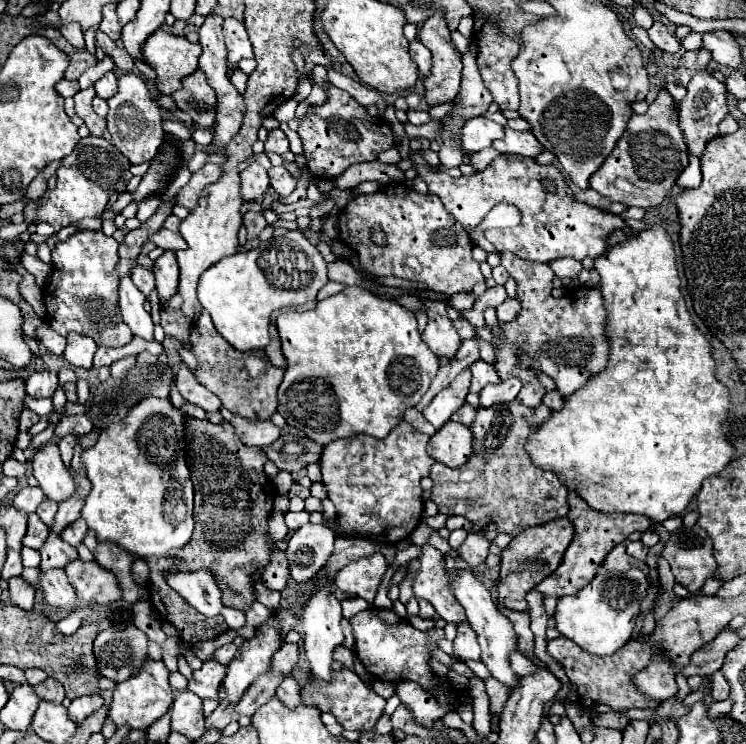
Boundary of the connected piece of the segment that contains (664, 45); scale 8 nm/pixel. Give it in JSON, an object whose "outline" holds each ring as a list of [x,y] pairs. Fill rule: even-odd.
{"outline":[[[657,21],[647,33],[649,33],[649,39],[665,53],[677,53],[681,49],[681,41],[675,37],[673,29],[661,21]]]}

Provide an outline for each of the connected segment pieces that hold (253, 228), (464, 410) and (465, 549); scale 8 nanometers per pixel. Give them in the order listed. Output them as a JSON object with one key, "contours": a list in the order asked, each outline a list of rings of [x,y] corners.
{"contours":[[[[249,211],[249,213],[245,213],[245,221],[243,223],[247,227],[247,239],[249,241],[257,239],[259,233],[267,227],[267,221],[265,221],[265,217],[263,217],[261,211]]],[[[467,403],[457,413],[451,415],[451,421],[459,421],[459,423],[465,423],[465,425],[471,425],[473,419],[475,419],[475,409]]],[[[471,533],[467,539],[465,539],[465,543],[459,547],[459,551],[457,551],[465,561],[467,561],[467,565],[473,569],[473,567],[477,567],[479,563],[483,563],[485,559],[487,559],[487,555],[489,555],[489,541],[483,537],[483,535],[479,535],[479,533]]]]}

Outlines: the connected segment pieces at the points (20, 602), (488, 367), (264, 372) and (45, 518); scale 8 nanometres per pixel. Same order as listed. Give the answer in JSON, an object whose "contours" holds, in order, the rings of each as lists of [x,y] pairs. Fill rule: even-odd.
{"contours":[[[[13,577],[9,581],[9,599],[17,607],[31,611],[33,609],[33,595],[35,595],[35,589],[27,581],[23,581],[21,577]]],[[[477,361],[477,363],[473,363],[469,369],[471,369],[471,373],[473,373],[473,381],[471,381],[469,391],[477,391],[477,393],[479,393],[485,385],[489,385],[489,383],[499,383],[499,373],[497,373],[497,369],[495,369],[491,363]]],[[[207,311],[201,313],[201,317],[195,321],[189,337],[189,345],[193,355],[197,357],[199,365],[193,369],[193,375],[201,385],[205,385],[209,391],[213,391],[225,409],[229,409],[235,415],[253,419],[253,421],[265,421],[277,411],[277,389],[283,381],[283,369],[267,363],[267,357],[263,351],[251,351],[251,353],[241,353],[233,349],[213,327],[213,321]],[[253,359],[259,363],[259,375],[251,375],[251,365]]],[[[47,499],[47,501],[43,501],[39,507],[37,507],[37,515],[41,517],[41,521],[45,523],[45,525],[53,525],[53,519],[55,519],[55,513],[57,513],[57,503],[55,501],[51,501],[51,499]]]]}

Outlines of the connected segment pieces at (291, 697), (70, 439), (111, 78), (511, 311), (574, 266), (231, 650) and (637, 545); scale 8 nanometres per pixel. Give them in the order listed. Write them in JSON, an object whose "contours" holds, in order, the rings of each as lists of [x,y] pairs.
{"contours":[[[[291,673],[283,675],[283,679],[281,679],[279,687],[277,687],[277,697],[281,697],[291,707],[301,703],[301,687],[299,687],[297,679]]],[[[67,435],[59,441],[59,451],[61,451],[61,459],[63,463],[69,467],[71,463],[71,457],[73,457],[73,451],[75,451],[75,437],[73,435]]],[[[109,71],[105,77],[101,77],[95,83],[95,91],[97,91],[97,97],[101,97],[101,99],[113,97],[117,93],[117,73]]],[[[505,299],[497,307],[497,319],[499,319],[499,323],[511,323],[511,321],[517,319],[519,311],[521,311],[521,305],[519,305],[517,299]]],[[[567,257],[567,259],[555,259],[555,261],[551,261],[549,263],[549,267],[553,269],[553,273],[557,275],[557,277],[569,277],[569,279],[575,279],[581,271],[583,271],[583,265],[579,263],[579,261],[575,261],[575,259],[571,259],[571,257]]],[[[227,643],[227,645],[223,645],[223,647],[219,647],[219,649],[215,651],[213,659],[227,665],[227,663],[235,657],[235,653],[237,653],[237,645],[235,645],[235,643]]],[[[627,541],[625,543],[627,545],[627,553],[631,555],[631,557],[635,557],[635,559],[639,559],[639,561],[645,561],[645,557],[647,557],[647,551],[649,551],[649,547],[647,545],[643,545],[641,541]]]]}

